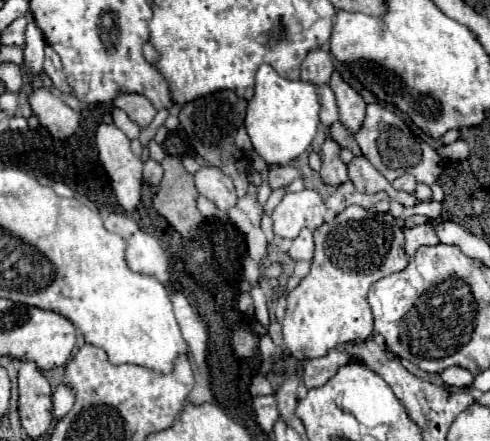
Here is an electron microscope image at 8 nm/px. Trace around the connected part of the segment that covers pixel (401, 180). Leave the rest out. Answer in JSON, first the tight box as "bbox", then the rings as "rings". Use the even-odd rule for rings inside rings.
{"bbox":[392,175,416,193],"rings":[[[402,175],[402,177],[398,177],[398,179],[392,183],[392,187],[394,187],[394,189],[402,189],[402,191],[406,191],[406,193],[414,193],[414,189],[416,189],[416,179],[414,179],[412,175]]]}

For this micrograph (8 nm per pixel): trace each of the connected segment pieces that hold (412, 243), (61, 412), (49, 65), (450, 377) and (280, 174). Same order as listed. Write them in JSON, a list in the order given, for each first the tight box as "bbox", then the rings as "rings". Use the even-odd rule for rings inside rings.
[{"bbox":[404,223,438,257],"rings":[[[430,223],[404,229],[404,233],[406,233],[406,255],[408,257],[414,257],[414,253],[422,245],[436,245],[438,243],[438,237],[436,237],[436,233],[434,233]]]},{"bbox":[54,383,74,419],"rings":[[[60,383],[54,391],[54,417],[62,419],[74,405],[74,393],[66,383]]]},{"bbox":[44,43,72,93],"rings":[[[46,43],[46,47],[44,47],[44,51],[46,51],[46,63],[44,63],[46,75],[52,79],[52,83],[54,83],[58,89],[62,89],[64,93],[72,93],[70,87],[68,87],[68,83],[66,83],[66,77],[64,77],[64,71],[62,71],[62,63],[60,63],[58,53],[56,53],[48,43]]]},{"bbox":[440,367,474,387],"rings":[[[448,367],[440,373],[440,377],[450,387],[470,387],[474,381],[474,375],[462,367]]]},{"bbox":[268,165,300,189],"rings":[[[294,165],[272,167],[268,173],[268,183],[272,189],[280,189],[280,187],[288,187],[296,177],[300,177],[300,171]]]}]

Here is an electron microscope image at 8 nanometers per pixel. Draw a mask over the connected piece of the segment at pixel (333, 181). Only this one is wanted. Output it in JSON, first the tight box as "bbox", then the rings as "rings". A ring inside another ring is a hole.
{"bbox":[320,137,348,185],"rings":[[[326,137],[324,145],[322,145],[320,175],[322,175],[324,183],[328,183],[328,185],[340,185],[340,183],[344,183],[348,179],[346,165],[340,159],[340,145],[332,137]]]}

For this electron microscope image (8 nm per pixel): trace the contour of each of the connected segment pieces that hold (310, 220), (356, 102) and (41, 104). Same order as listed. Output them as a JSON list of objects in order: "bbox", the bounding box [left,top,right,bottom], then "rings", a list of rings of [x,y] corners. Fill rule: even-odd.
[{"bbox":[272,189,326,239],"rings":[[[302,189],[298,193],[286,193],[278,207],[272,211],[274,235],[294,239],[300,229],[316,229],[324,223],[326,205],[318,191]]]},{"bbox":[330,71,366,133],"rings":[[[338,71],[332,73],[330,79],[330,87],[336,95],[338,101],[338,109],[340,109],[340,121],[354,133],[360,129],[362,121],[364,121],[364,111],[366,111],[366,103],[362,99],[360,93],[356,93]]]},{"bbox":[30,89,80,139],"rings":[[[48,89],[34,91],[30,97],[30,105],[32,111],[40,117],[42,127],[46,127],[56,139],[70,137],[80,125],[80,115]]]}]

